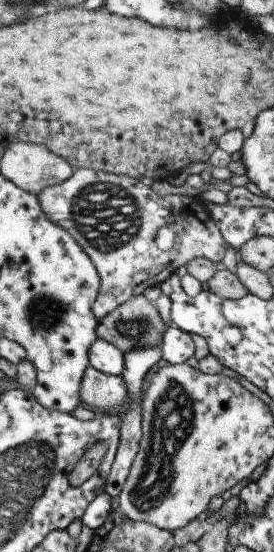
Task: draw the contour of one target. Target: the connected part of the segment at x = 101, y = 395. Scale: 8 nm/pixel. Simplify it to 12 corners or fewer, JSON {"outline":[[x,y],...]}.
{"outline":[[88,365],[79,400],[92,409],[122,404],[127,387]]}

